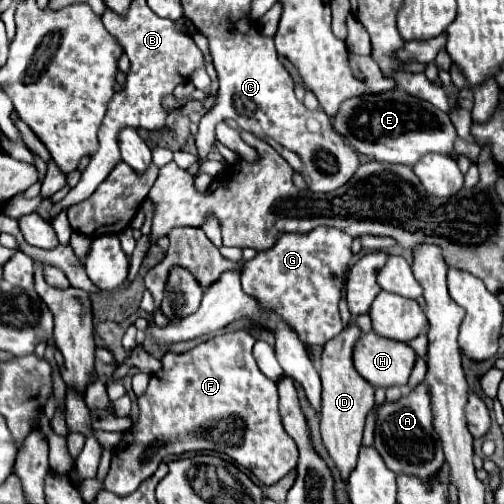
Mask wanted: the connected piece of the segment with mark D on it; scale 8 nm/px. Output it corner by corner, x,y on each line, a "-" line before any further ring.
356,323
346,325
340,335
330,339
324,345
322,353
322,369
320,369
320,379
322,379
322,407
320,407
320,431
324,445
332,459
336,461
340,473
344,479
348,479
350,471
356,465
356,455
358,447
362,443
362,429
364,429
364,419
366,413
374,407
374,387
358,375
352,363
352,351
356,345
356,339
360,339
362,331

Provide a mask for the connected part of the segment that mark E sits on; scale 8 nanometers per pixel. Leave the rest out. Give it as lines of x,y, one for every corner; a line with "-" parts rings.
396,89
384,93
366,91
360,97
348,99
334,117
334,129
358,153
370,159
402,163
408,167
414,167
420,157
428,153
440,153
450,157
454,153
454,141
458,139
456,127
450,121
448,113
442,113
438,107
432,107
432,103
424,99

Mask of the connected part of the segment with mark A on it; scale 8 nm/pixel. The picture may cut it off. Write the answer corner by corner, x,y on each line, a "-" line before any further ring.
420,383
416,389
410,391
410,395
404,395
402,399
378,407
374,447
386,461
388,469
392,469
394,473
416,475
424,481
430,481
436,475
436,471
444,463
444,453
440,437
432,425
432,419
434,415
432,415
430,389
426,383

